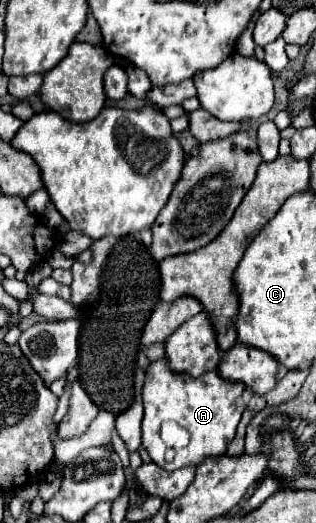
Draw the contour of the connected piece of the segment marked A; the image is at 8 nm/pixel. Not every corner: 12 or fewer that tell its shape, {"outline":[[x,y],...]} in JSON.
{"outline":[[151,361],[143,447],[165,471],[223,455],[243,383]]}

